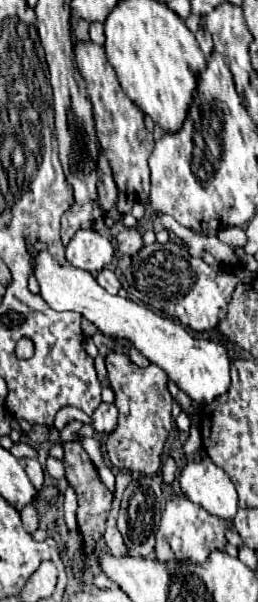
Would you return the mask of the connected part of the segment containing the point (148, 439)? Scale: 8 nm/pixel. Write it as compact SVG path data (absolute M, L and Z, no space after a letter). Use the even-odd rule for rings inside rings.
M115 351L107 353L105 363L109 371L111 389L115 391L115 407L119 409L119 423L115 431L107 435L107 443L105 443L109 461L119 471L153 475L161 467L161 453L173 423L171 419L173 397L167 389L169 377L153 363L143 369L137 367L127 355Z

